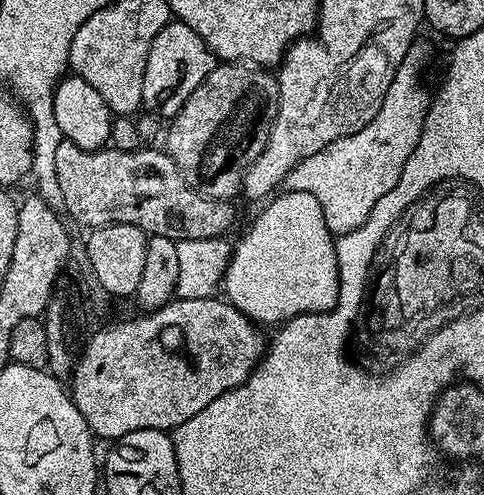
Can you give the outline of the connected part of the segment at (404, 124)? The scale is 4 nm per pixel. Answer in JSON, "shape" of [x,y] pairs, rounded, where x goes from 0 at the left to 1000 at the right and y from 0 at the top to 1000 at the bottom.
{"shape":[[[870,85],[851,89],[824,141],[816,141],[816,158],[808,158],[808,174],[800,174],[800,190],[791,190],[779,228],[758,246],[758,255],[667,295],[667,303],[643,311],[643,319],[626,319],[589,354],[585,372],[595,386],[643,392],[643,400],[659,408],[667,424],[671,459],[686,475],[713,475],[750,457],[767,424],[775,424],[775,408],[783,408],[783,400],[791,400],[791,392],[800,392],[800,384],[812,382],[816,368],[824,368],[824,352],[833,352],[833,335],[841,335],[849,303],[857,303],[857,293],[866,289],[866,279],[874,271],[874,246],[886,228],[890,194],[888,188],[878,188],[878,178],[870,172],[870,143],[878,137],[878,119],[884,113],[882,91]]]}

